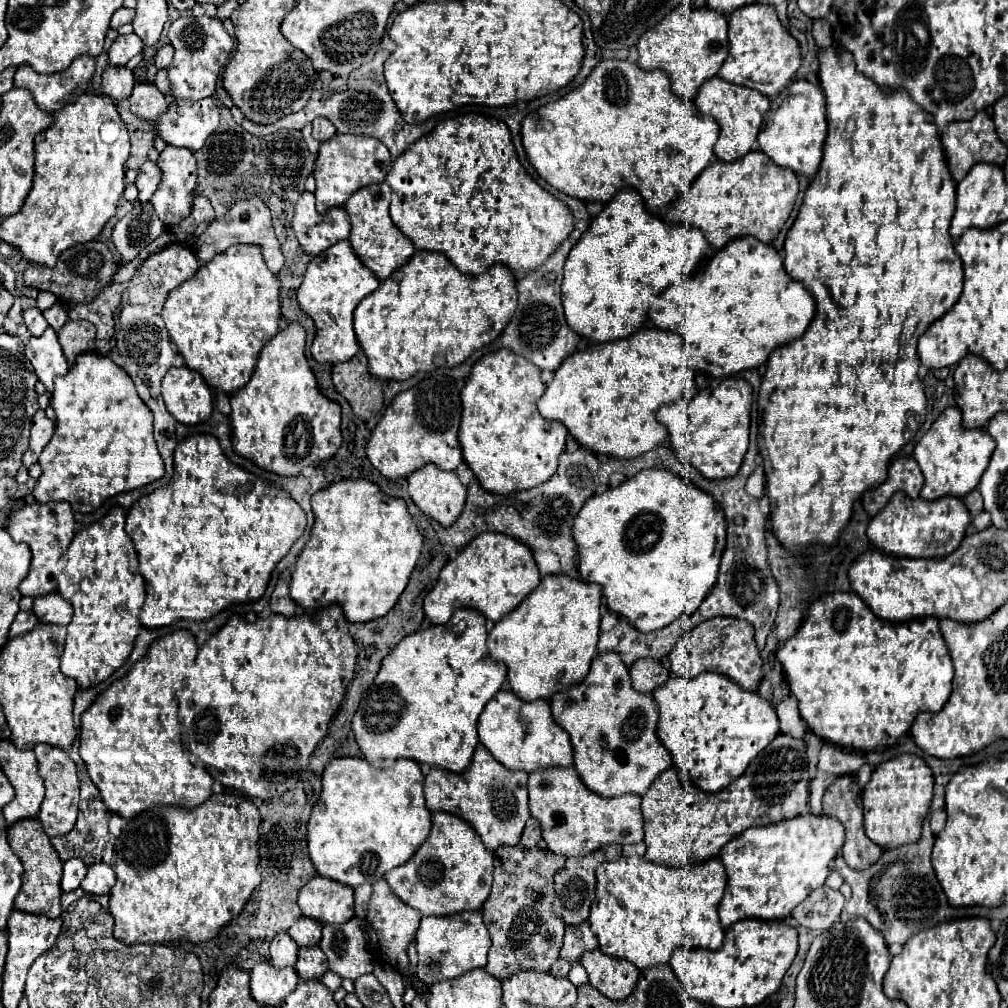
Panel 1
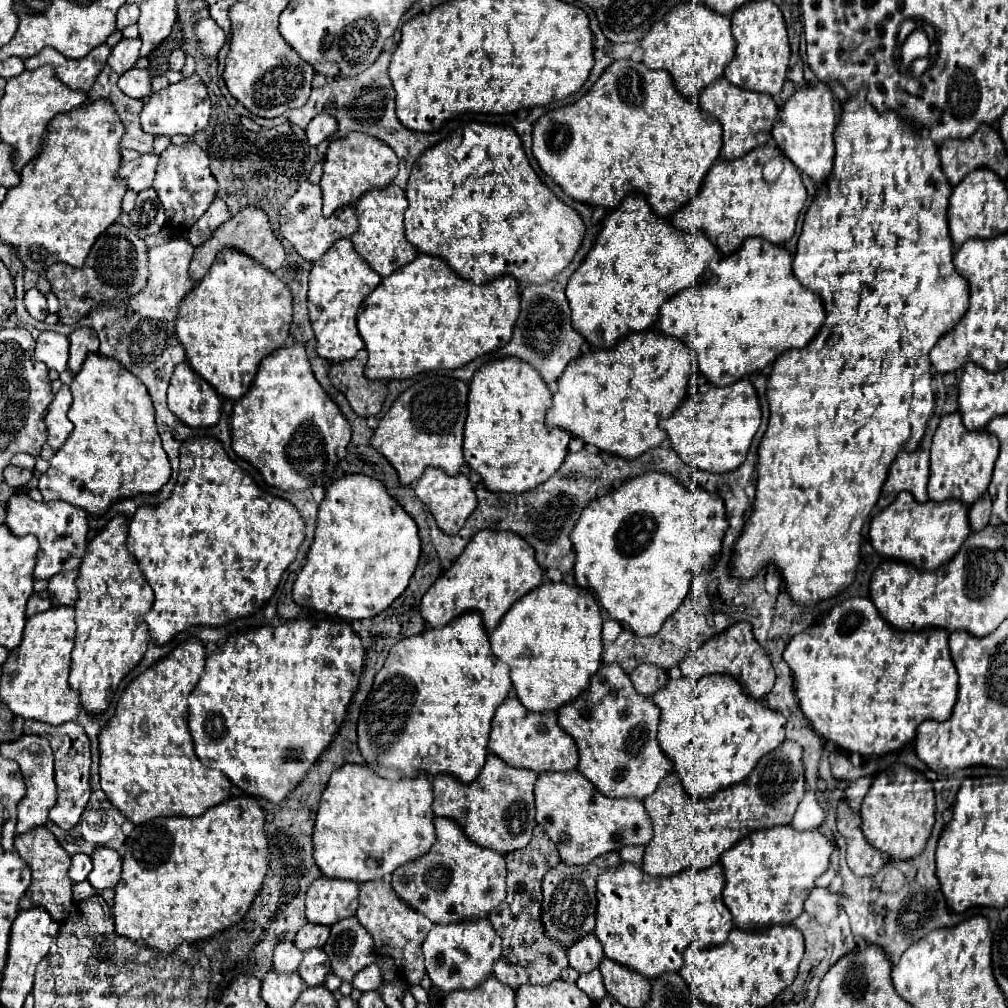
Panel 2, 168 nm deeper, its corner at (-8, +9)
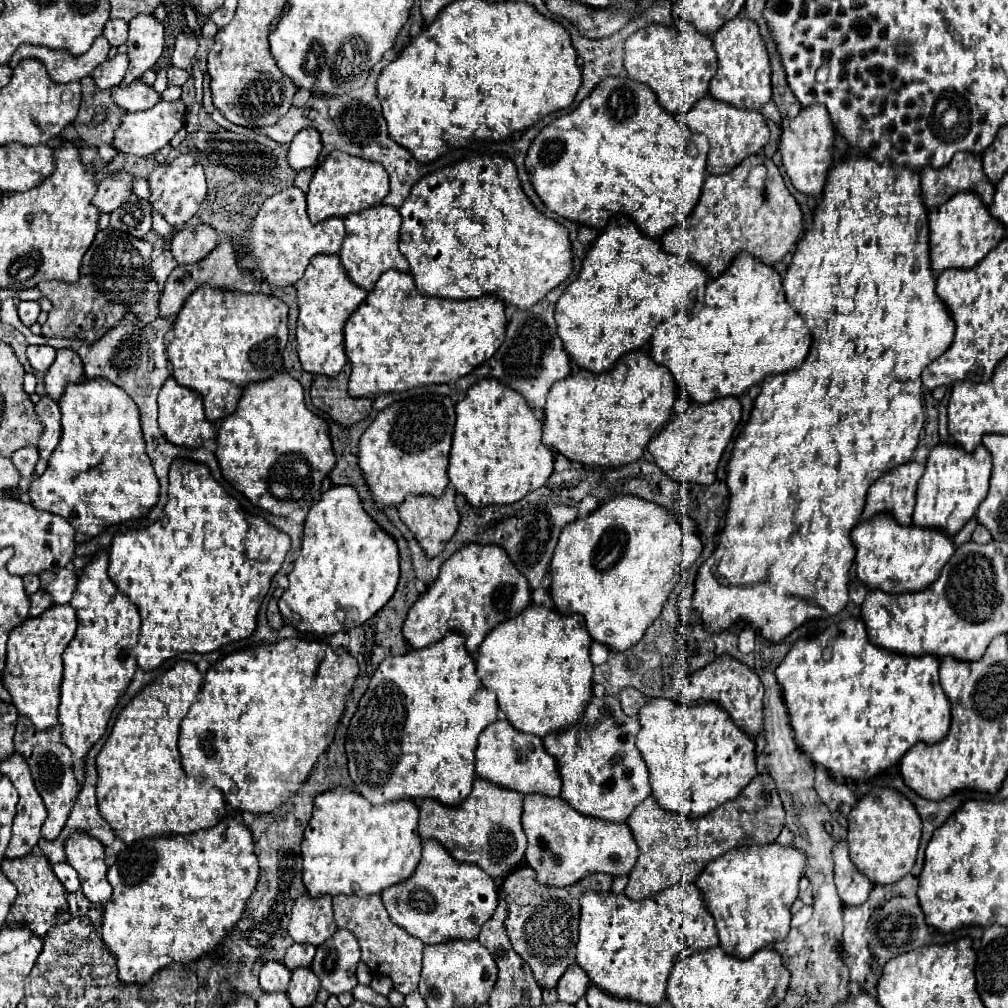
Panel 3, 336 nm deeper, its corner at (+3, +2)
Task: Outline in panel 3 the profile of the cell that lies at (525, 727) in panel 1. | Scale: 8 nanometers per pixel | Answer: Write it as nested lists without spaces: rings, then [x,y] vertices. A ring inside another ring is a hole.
[[[496,720],[482,730],[476,748],[476,774],[522,794],[560,796],[562,788],[556,760],[544,750],[542,738],[518,732],[508,720]]]

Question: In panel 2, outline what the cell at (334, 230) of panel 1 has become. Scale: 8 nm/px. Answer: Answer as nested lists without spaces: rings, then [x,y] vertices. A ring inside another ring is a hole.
[[[303,181],[295,195],[291,195],[279,209],[279,229],[283,239],[287,239],[293,249],[305,259],[315,263],[321,259],[321,255],[339,239],[351,239],[351,235],[357,231],[357,217],[353,207],[345,205],[339,207],[331,217],[321,215],[321,187],[313,185],[309,181]]]

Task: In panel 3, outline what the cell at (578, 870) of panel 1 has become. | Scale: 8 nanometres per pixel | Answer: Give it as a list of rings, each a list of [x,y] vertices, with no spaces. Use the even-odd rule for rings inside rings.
[[[520,866],[504,882],[498,890],[508,894],[508,938],[512,938],[514,950],[528,962],[534,978],[542,988],[552,988],[558,984],[564,970],[576,962],[576,942],[578,942],[578,922],[580,922],[580,896],[586,890],[610,890],[612,878],[604,878],[604,874],[590,874],[580,882],[564,888],[542,886],[536,882],[534,870]]]

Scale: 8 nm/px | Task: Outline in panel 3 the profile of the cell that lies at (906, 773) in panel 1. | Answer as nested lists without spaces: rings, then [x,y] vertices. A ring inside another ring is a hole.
[[[888,786],[872,788],[864,798],[858,800],[858,804],[848,814],[846,822],[848,822],[850,860],[874,884],[898,882],[904,874],[912,870],[920,844],[922,820],[916,812],[916,806],[896,788]]]

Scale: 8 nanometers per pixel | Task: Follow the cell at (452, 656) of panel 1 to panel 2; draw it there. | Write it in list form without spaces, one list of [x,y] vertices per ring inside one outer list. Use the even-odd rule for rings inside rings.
[[[463,613],[459,617],[455,617],[447,627],[443,629],[429,629],[429,631],[423,631],[421,635],[413,635],[413,637],[407,637],[403,641],[399,641],[397,645],[391,647],[387,659],[385,659],[385,665],[383,669],[375,675],[375,683],[373,683],[373,689],[369,691],[367,695],[367,701],[363,703],[361,707],[361,715],[359,715],[359,727],[357,727],[357,733],[359,733],[359,739],[357,739],[357,745],[359,745],[359,751],[365,759],[365,763],[379,775],[383,775],[385,779],[407,779],[407,777],[415,777],[415,775],[439,775],[439,773],[449,773],[453,775],[457,781],[461,783],[471,783],[477,779],[483,763],[485,763],[485,757],[487,757],[487,739],[489,739],[489,731],[491,731],[491,719],[495,715],[495,709],[507,699],[509,695],[509,689],[511,689],[511,679],[509,679],[509,667],[499,661],[493,653],[491,653],[491,643],[489,641],[489,633],[483,629],[483,621],[481,621],[481,615],[477,613]]]

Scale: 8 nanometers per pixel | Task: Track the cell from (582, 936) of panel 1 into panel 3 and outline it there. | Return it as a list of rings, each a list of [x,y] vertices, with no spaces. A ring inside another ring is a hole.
[[[578,964],[568,966],[568,970],[562,974],[562,978],[556,984],[558,1000],[568,1002],[568,1004],[576,1004],[586,994],[586,990],[590,986],[590,978],[584,972],[586,970],[582,970]]]

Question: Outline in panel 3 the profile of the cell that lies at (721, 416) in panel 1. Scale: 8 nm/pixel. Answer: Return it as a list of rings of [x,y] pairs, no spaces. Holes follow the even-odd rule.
[[[736,396],[716,398],[706,404],[690,402],[688,410],[674,416],[648,444],[654,462],[672,478],[694,484],[712,484],[716,480],[718,462],[732,440],[742,418],[742,406]]]

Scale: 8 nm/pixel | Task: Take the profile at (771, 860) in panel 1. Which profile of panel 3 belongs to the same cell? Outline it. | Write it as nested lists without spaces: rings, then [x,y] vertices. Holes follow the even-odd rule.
[[[772,842],[766,846],[742,846],[730,850],[728,854],[722,854],[704,868],[704,872],[698,876],[694,884],[704,894],[706,906],[716,920],[720,946],[728,954],[736,958],[750,958],[756,950],[776,940],[784,940],[788,936],[790,918],[792,918],[790,906],[798,898],[798,882],[804,876],[806,864],[808,864],[808,856],[804,854],[804,850],[798,850],[796,846],[780,846],[778,842]]]

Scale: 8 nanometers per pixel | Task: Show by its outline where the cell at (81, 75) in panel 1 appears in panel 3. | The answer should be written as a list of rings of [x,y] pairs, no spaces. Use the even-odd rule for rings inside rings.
[[[100,36],[96,44],[92,44],[92,50],[88,50],[84,58],[68,58],[66,54],[56,54],[56,50],[48,50],[44,46],[20,46],[20,50],[16,50],[16,56],[12,56],[8,66],[14,68],[18,66],[18,62],[26,58],[34,58],[46,66],[46,72],[54,82],[66,84],[66,82],[78,82],[90,76],[90,72],[100,62],[106,60],[108,50],[110,50],[110,44],[106,42],[104,36]]]

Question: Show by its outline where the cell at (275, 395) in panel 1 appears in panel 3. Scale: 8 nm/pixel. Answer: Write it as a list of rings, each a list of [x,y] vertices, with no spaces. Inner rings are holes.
[[[286,372],[274,374],[268,380],[250,382],[238,402],[236,412],[222,420],[216,440],[216,458],[224,478],[234,484],[252,504],[278,516],[288,516],[298,508],[308,510],[320,498],[322,480],[336,466],[328,422],[306,408],[302,384]]]

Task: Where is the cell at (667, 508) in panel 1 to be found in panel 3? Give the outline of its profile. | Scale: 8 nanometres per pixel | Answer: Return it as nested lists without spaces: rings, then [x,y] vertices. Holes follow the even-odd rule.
[[[628,494],[608,500],[584,520],[574,520],[566,524],[550,564],[550,592],[556,608],[562,614],[582,614],[586,618],[592,640],[620,652],[628,650],[630,646],[640,642],[646,628],[660,616],[670,592],[680,582],[680,576],[686,570],[686,562],[682,556],[684,534],[696,532],[684,532],[676,516],[670,514],[666,508],[640,496]]]

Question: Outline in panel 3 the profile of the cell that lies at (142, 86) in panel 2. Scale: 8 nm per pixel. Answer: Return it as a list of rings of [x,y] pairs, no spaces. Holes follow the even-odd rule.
[[[134,80],[128,86],[122,86],[122,84],[114,86],[112,98],[120,108],[124,108],[128,112],[148,110],[150,106],[154,106],[160,100],[160,96],[154,92],[154,88],[144,84],[142,80]]]

